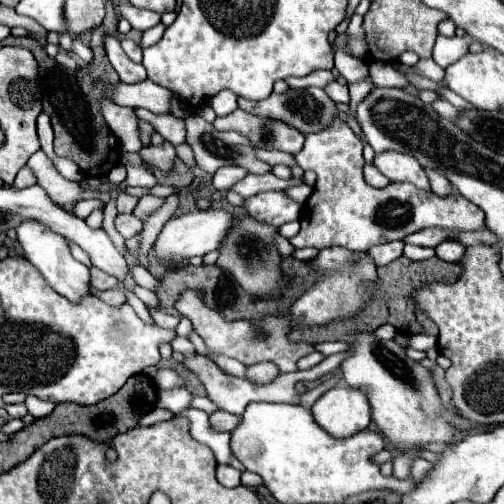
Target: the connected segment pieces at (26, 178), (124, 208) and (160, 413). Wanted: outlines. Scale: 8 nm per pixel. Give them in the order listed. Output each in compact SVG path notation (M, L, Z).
M27 166L23 167L17 174L12 187L16 189L23 189L36 184L36 178L30 168Z
M127 191L119 193L119 197L117 197L117 209L119 209L119 213L133 213L137 201L139 201L139 197L135 197L135 195L127 193Z
M155 407L150 412L145 414L137 424L139 427L154 425L155 423L171 419L174 415L167 409Z

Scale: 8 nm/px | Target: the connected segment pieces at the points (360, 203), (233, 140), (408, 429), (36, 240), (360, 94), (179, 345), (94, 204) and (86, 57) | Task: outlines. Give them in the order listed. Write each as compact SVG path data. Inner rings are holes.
M339 117L329 129L307 135L305 147L295 155L295 161L303 169L317 173L315 191L301 209L301 231L289 239L295 249L339 245L351 251L367 251L379 243L405 239L409 233L425 227L453 231L485 229L485 213L457 191L449 197L437 197L433 191L423 191L409 183L389 183L383 189L369 187L363 181L363 143Z
M193 115L191 119L187 119L187 145L193 149L197 163L201 165L201 169L205 169L205 173L213 175L217 171L217 167L225 167L225 165L241 165L245 169L249 169L249 173L267 173L271 171L271 165L259 161L253 153L253 145L249 143L247 137L243 137L241 133L235 131L217 131L213 129L213 125L205 123L199 115ZM207 135L207 137L203 137Z
M359 333L351 345L353 357L341 365L345 383L363 389L369 395L373 421L379 431L389 439L391 449L397 451L393 459L393 477L407 479L411 465L429 443L451 443L453 425L443 417L445 407L433 379L433 371L419 361L407 357L405 347L395 341L377 341L373 333Z
M25 221L15 231L17 231L17 241L23 247L23 257L29 259L41 271L41 275L57 293L61 293L73 303L81 301L81 297L89 293L89 269L71 255L69 241L63 235L49 229L47 225L41 225L41 221Z
M367 77L365 81L361 81L361 83L357 83L357 85L349 85L349 91L351 91L351 103L349 103L349 107L351 107L351 115L353 115L353 119L357 121L357 105L371 93L371 79Z
M177 337L177 341L173 341L171 347L173 347L175 351L183 353L185 357L193 357L193 355L195 355L195 347L193 347L193 343L191 343L189 339L185 339L185 337Z
M100 199L82 200L75 205L72 212L76 217L85 220L95 209L104 209L105 206L106 203Z
M78 37L74 38L73 40L73 51L81 59L88 63L93 59L93 52L91 51L91 49L88 46L84 45Z

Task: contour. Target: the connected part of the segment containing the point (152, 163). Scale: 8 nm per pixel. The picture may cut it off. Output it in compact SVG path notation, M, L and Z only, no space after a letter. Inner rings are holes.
M163 141L163 145L159 147L145 147L139 151L139 155L143 157L143 161L151 167L151 169L159 169L163 173L169 173L173 169L173 157L175 157L175 147L169 141Z

